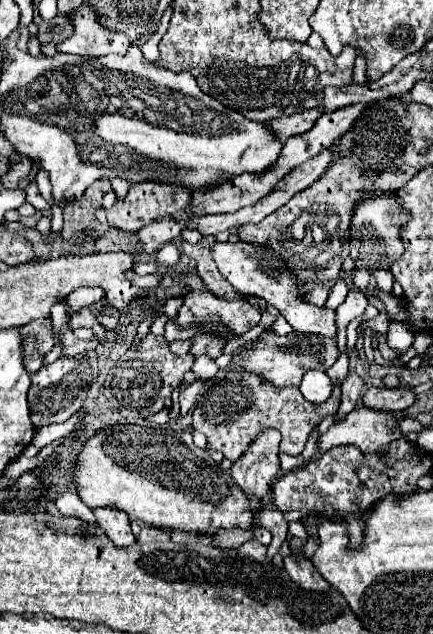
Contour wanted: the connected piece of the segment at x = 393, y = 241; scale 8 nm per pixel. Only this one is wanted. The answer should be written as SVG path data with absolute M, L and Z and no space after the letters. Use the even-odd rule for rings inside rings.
M395 191L381 193L377 197L361 199L355 205L353 219L351 219L351 259L355 261L355 269L351 275L351 281L355 289L365 291L369 287L369 281L373 277L373 271L387 269L403 255L403 243L401 243L401 229L409 221L409 213L401 211L397 205Z

